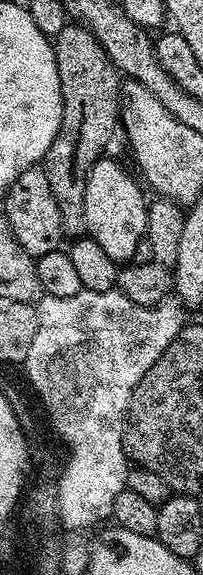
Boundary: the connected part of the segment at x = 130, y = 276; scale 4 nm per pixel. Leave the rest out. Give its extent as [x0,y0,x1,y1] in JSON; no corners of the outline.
[117,197,186,306]

